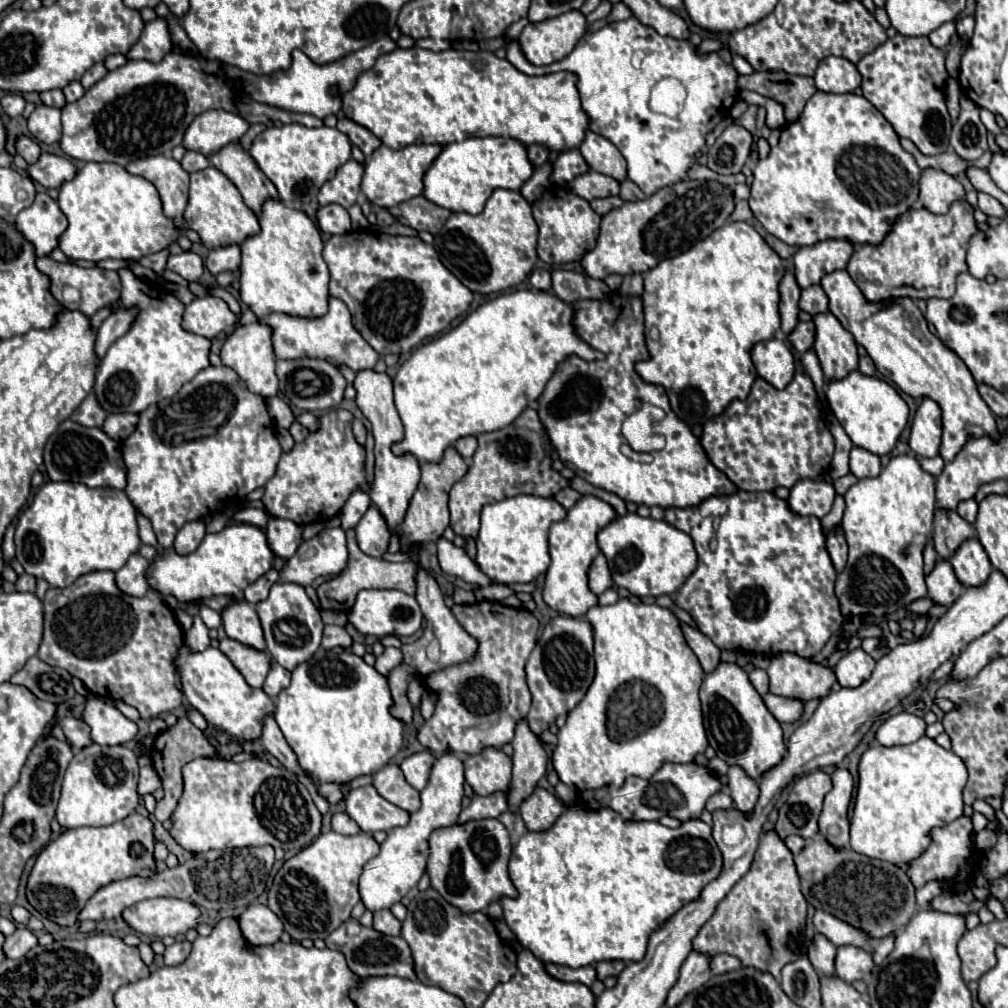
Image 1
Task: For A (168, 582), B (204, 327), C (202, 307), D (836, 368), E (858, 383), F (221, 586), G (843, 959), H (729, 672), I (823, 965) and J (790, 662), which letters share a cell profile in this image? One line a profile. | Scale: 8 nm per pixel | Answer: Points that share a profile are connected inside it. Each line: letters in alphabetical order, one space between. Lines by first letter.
A F
B C
D
E
G
H
I
J

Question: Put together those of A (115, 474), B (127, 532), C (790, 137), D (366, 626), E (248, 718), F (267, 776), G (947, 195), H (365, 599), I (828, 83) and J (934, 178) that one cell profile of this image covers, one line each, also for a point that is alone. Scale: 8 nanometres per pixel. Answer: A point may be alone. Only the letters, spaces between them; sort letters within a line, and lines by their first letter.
A
B
C
D H
E
F
G J
I

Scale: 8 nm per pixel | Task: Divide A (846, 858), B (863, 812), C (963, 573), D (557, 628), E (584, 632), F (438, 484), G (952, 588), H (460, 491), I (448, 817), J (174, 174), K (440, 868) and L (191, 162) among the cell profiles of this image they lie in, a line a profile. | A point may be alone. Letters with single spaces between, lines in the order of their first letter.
A
B
C
D E
F
G
H
I
J
K
L

